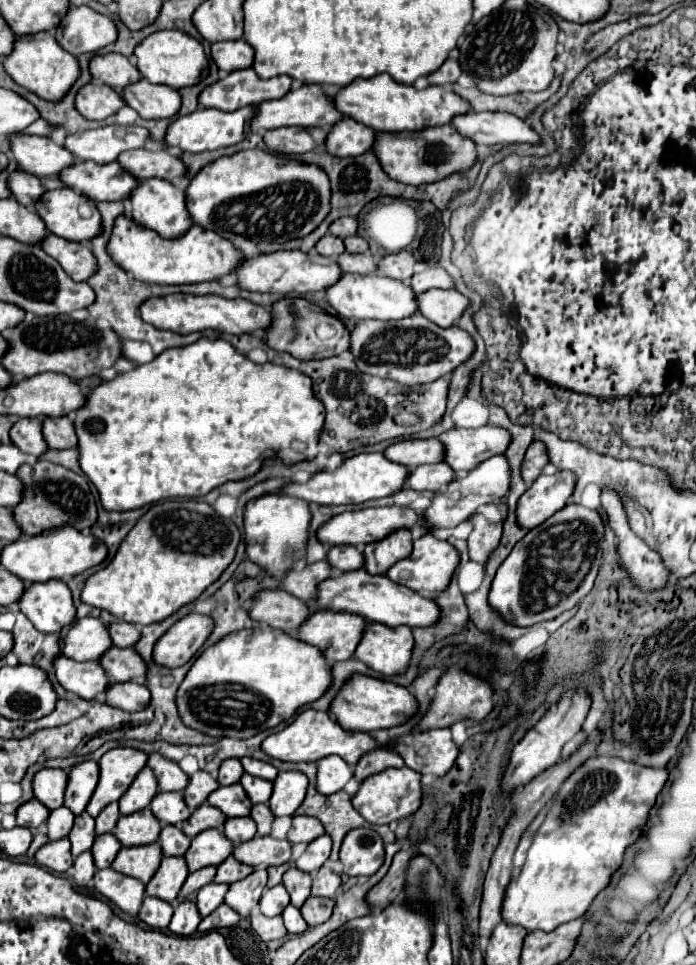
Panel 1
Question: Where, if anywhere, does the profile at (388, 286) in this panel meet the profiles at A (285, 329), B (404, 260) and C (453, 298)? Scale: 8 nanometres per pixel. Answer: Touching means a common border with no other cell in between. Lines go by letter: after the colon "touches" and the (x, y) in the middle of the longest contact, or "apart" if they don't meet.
A: touches (338, 316)
B: touches (391, 277)
C: touches (415, 302)

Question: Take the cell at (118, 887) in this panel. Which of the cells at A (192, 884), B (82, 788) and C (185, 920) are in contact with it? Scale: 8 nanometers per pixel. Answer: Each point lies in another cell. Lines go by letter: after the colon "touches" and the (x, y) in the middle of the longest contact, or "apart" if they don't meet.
A: apart
B: apart
C: apart

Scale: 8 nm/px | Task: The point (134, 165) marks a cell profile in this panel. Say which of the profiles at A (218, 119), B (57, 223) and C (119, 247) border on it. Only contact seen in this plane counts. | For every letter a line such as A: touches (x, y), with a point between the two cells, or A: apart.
A: touches (172, 150)
B: apart
C: apart

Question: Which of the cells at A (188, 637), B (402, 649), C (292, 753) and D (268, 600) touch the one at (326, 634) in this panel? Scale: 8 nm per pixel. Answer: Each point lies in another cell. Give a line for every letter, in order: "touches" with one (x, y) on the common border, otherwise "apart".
A: apart
B: touches (361, 637)
C: apart
D: touches (299, 624)

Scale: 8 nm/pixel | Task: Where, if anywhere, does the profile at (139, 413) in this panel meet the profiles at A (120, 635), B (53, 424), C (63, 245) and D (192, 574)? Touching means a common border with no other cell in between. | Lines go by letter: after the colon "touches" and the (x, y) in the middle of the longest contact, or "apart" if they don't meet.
A: apart
B: touches (73, 429)
C: apart
D: touches (172, 498)

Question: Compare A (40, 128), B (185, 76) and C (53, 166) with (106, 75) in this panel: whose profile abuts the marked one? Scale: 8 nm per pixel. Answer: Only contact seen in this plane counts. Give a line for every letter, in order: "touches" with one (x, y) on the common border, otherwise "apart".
A: apart
B: touches (137, 68)
C: apart

